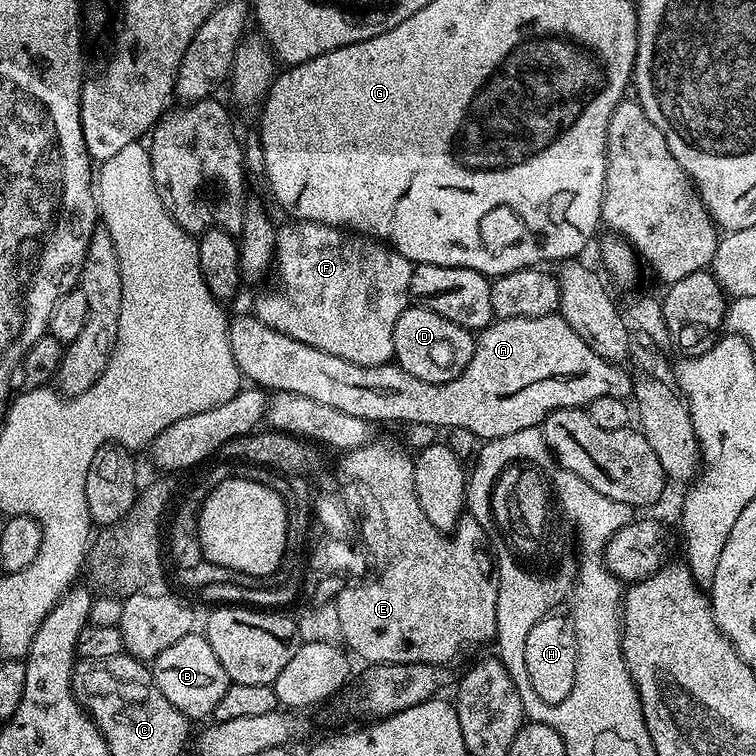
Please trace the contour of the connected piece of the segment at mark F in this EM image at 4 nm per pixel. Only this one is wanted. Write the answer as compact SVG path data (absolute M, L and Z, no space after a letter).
M292 220L288 224L280 224L276 230L276 254L274 257L274 272L280 275L280 289L277 292L264 292L256 300L254 315L266 326L294 338L298 342L306 342L306 346L314 346L326 354L334 354L338 358L346 358L346 362L361 364L364 368L389 363L394 357L394 322L398 322L398 314L410 306L410 274L414 267L412 261L398 254L387 244L373 240L371 236L361 236L359 232L350 232L342 228L332 228L329 224L319 224L309 220Z

